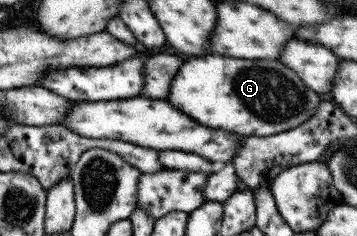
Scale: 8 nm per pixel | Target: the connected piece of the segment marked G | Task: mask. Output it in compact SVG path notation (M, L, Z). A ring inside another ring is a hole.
M211 54L185 61L177 69L175 77L171 79L169 95L167 95L167 103L171 103L181 113L189 115L199 125L233 131L241 136L254 135L257 137L281 133L297 127L313 115L319 102L317 93L303 85L297 74L278 60L237 60L216 54L215 57Z

